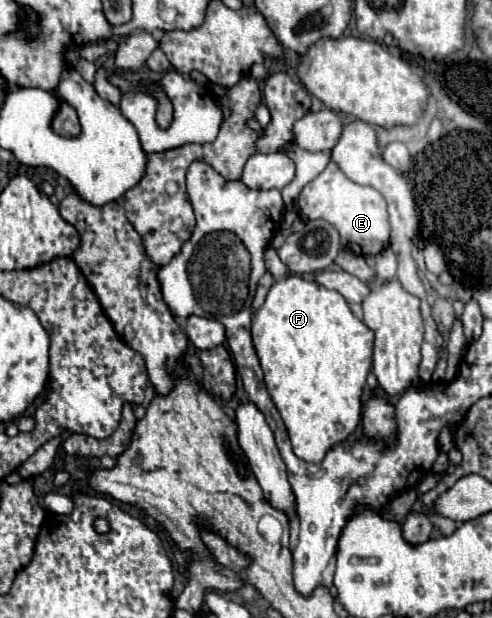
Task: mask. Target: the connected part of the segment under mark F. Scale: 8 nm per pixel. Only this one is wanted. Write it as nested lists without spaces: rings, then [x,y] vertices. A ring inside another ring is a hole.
[[[302,276],[278,280],[262,308],[252,316],[252,342],[264,370],[264,382],[286,428],[294,454],[306,462],[320,462],[332,444],[346,440],[360,422],[362,388],[372,364],[374,332],[358,320],[348,302],[334,290],[326,290]]]

